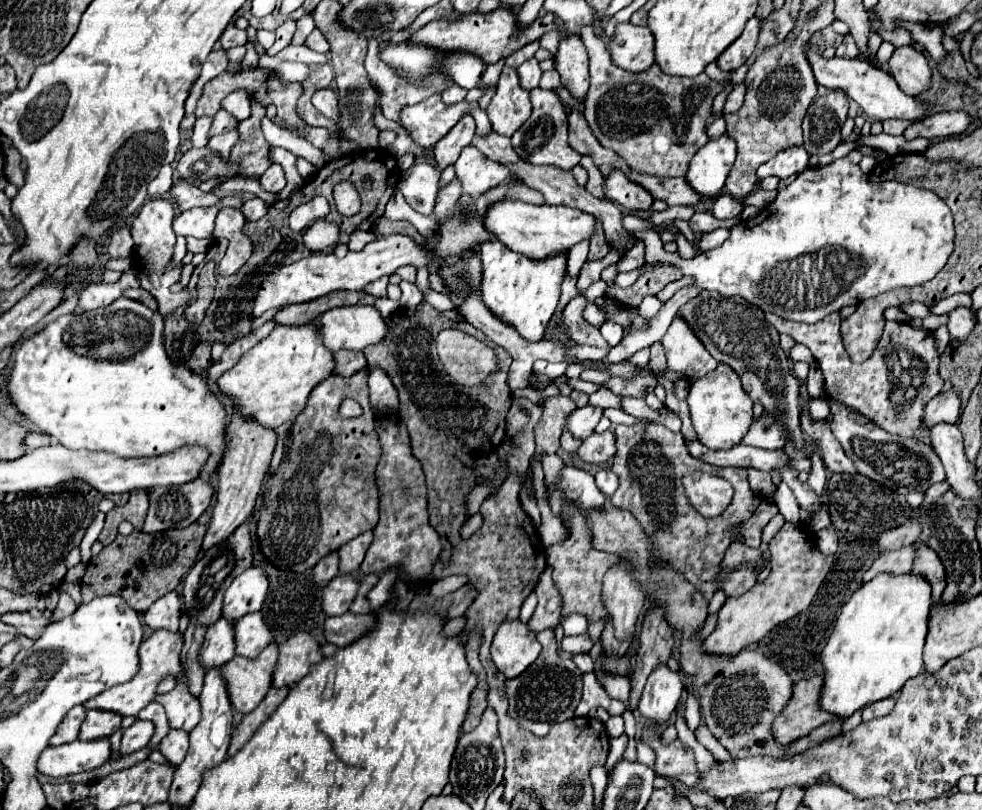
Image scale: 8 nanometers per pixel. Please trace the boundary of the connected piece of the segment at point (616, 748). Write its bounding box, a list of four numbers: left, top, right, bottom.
[605,734,628,768]

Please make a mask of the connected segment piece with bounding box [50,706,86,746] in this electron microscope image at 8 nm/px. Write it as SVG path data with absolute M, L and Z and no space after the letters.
M78 706L78 708L72 708L66 718L62 720L58 732L50 738L50 744L58 746L58 744L68 744L68 742L74 742L78 738L78 732L80 732L80 726L82 726L82 720L86 718L86 708L84 706Z

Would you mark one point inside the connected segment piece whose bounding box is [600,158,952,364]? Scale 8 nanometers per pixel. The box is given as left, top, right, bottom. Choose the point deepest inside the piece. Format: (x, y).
(886, 235)

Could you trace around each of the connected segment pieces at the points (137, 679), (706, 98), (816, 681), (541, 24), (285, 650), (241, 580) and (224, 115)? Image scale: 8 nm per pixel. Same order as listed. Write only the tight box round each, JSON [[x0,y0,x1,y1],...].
[[84,628,184,716],[580,26,726,178],[774,676,836,744],[408,8,556,64],[274,632,322,686],[222,566,268,620],[210,109,238,137]]

